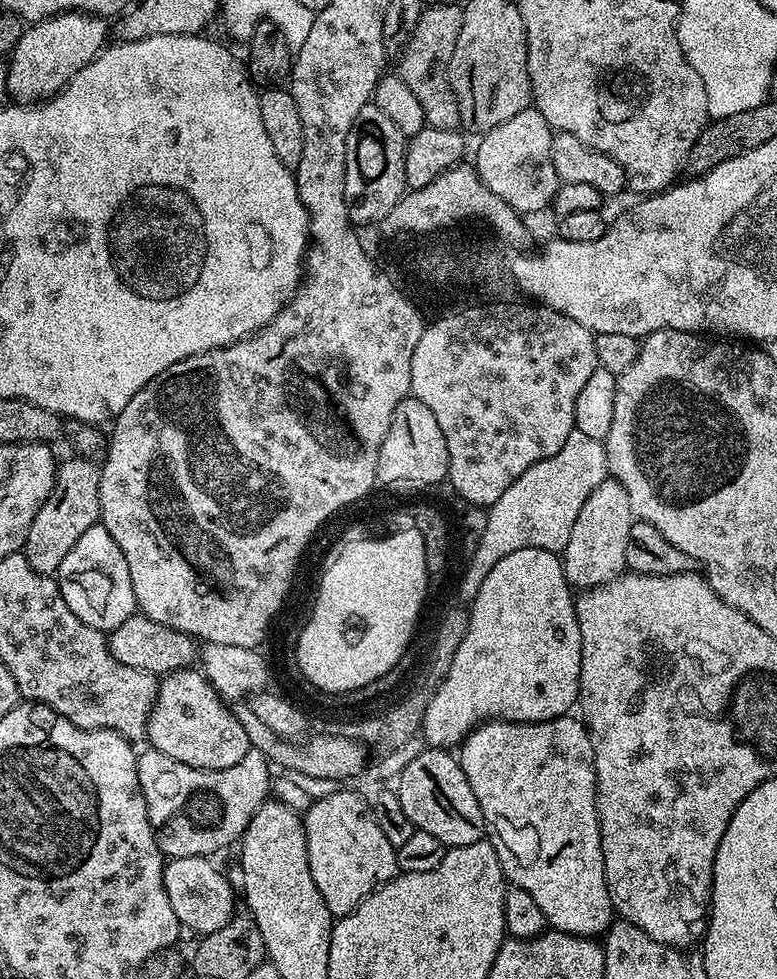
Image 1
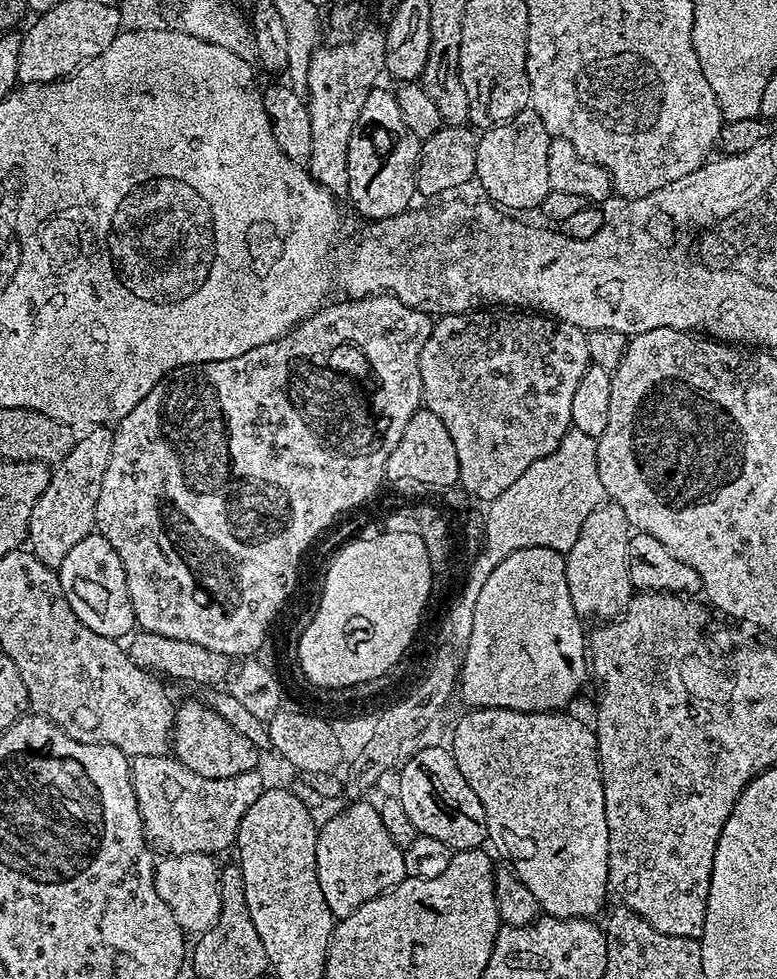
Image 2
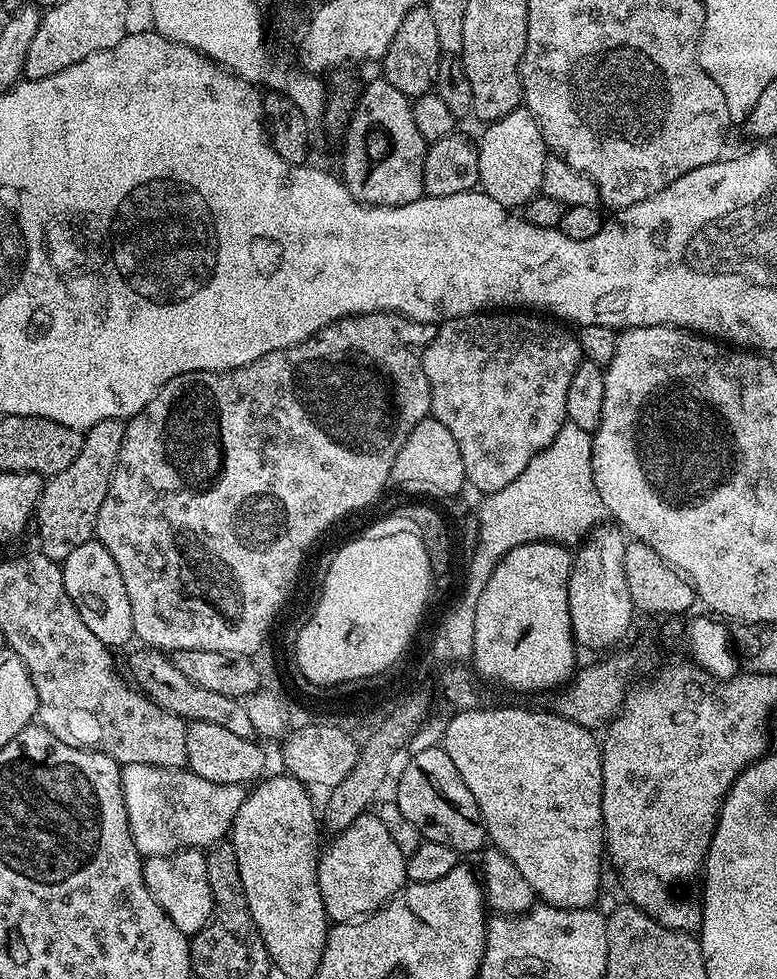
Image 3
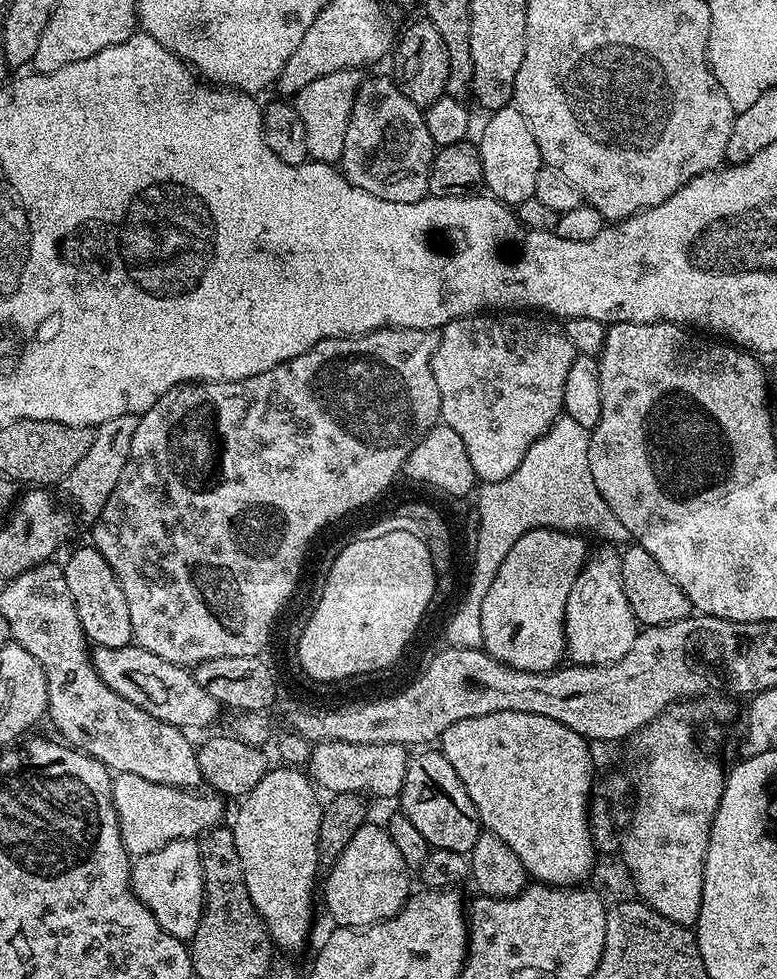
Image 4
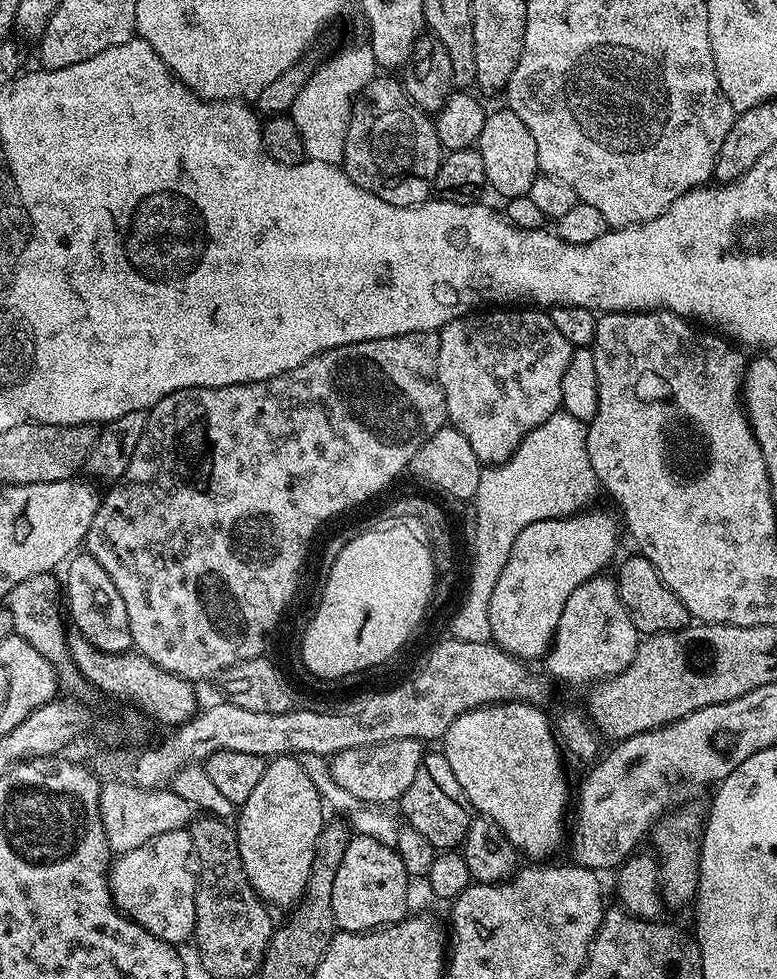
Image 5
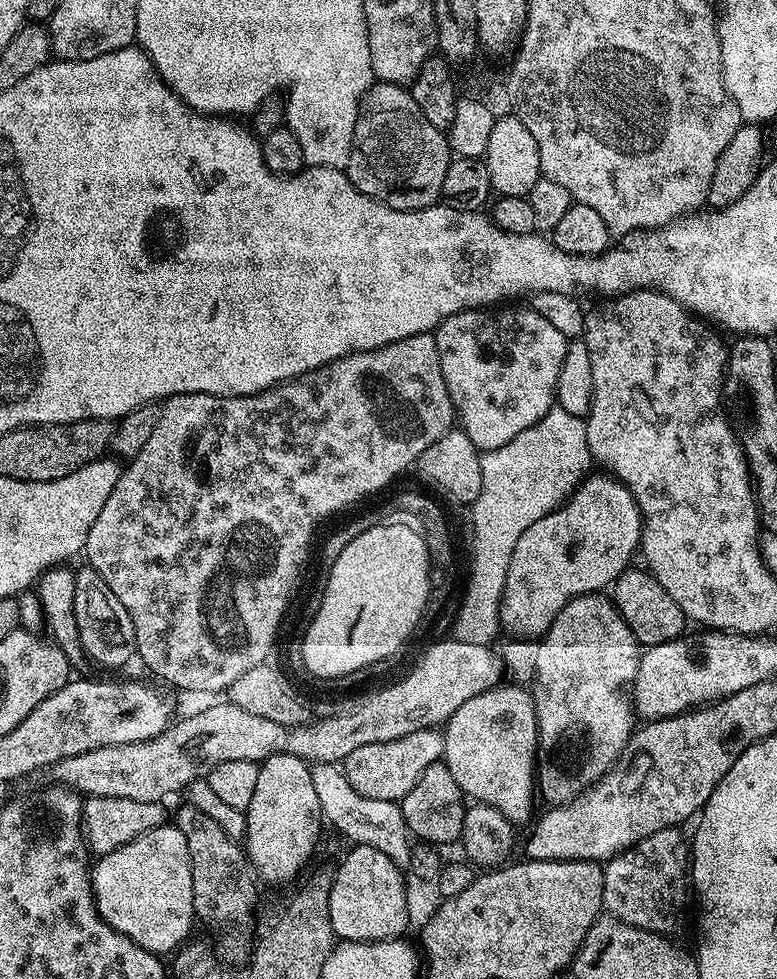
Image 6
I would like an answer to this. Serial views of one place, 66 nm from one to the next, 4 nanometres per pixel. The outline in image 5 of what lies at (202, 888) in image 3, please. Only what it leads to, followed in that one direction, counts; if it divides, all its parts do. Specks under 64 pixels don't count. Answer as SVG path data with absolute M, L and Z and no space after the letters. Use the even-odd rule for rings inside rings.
M179 828L172 830L170 834L158 834L150 842L146 842L142 846L138 846L138 850L130 850L129 852L119 853L112 861L112 870L108 873L108 885L112 891L112 901L116 903L116 907L124 913L128 919L132 920L138 926L142 926L150 934L154 934L160 940L173 946L180 946L184 939L191 937L196 930L196 881L198 879L197 869L194 867L194 853L192 850L192 834L191 831Z

